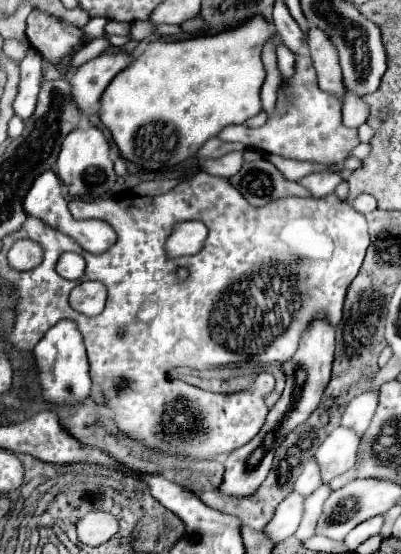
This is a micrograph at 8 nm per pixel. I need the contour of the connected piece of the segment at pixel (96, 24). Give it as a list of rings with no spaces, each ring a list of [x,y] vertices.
[[[106,17],[90,19],[90,21],[88,21],[88,25],[82,29],[82,31],[84,31],[86,41],[88,41],[88,39],[94,39],[94,37],[102,37],[102,35],[104,35],[104,25],[106,25],[108,21],[110,21],[110,19],[106,19]]]

